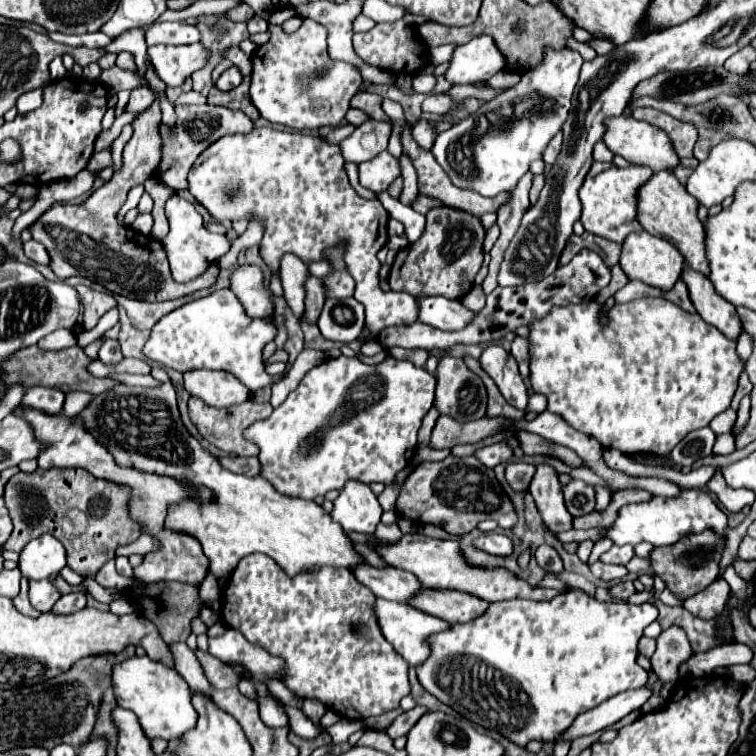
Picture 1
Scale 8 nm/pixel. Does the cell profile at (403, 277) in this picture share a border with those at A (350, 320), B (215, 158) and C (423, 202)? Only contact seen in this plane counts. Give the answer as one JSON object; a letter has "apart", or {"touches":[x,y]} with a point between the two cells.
{"A":"apart","B":{"touches":[404,291]},"C":{"touches":[435,208]}}

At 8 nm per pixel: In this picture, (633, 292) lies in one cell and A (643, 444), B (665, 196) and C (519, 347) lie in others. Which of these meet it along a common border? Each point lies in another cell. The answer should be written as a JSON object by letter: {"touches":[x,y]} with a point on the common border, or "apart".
{"A":{"touches":[639,298]},"B":"apart","C":"apart"}

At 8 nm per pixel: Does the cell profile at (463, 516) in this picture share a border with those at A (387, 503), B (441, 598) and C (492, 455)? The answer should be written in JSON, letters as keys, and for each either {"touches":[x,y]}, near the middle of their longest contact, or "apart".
{"A":{"touches":[397,496]},"B":"apart","C":{"touches":[482,463]}}

